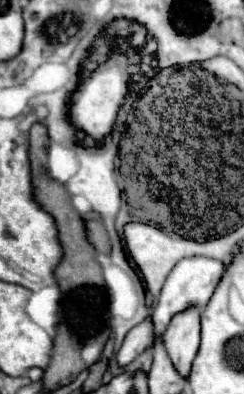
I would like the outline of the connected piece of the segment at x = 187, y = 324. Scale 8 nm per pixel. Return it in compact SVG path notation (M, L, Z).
M200 307L176 313L164 333L164 343L178 373L188 377L200 345Z

